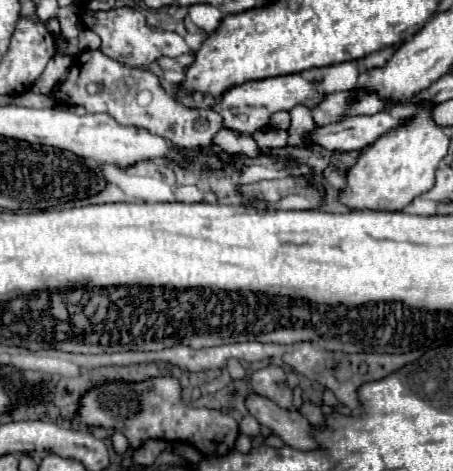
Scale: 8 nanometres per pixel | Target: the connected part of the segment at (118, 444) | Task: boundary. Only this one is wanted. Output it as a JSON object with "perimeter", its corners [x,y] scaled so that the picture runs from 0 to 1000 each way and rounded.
{"perimeter":[[[256,915],[245,930],[247,945],[260,966],[274,966],[285,955],[280,930],[263,915]]]}

